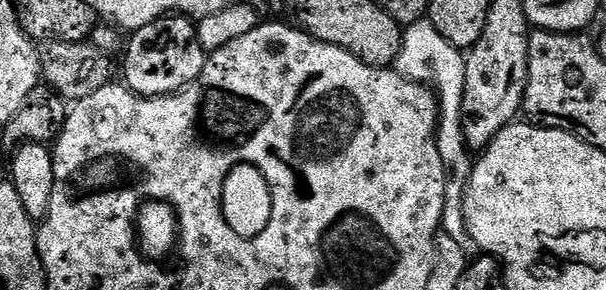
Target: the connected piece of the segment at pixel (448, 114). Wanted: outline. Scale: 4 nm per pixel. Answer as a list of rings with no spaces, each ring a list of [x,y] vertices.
[[[423,20],[405,27],[402,32],[402,47],[398,53],[396,63],[398,73],[403,74],[410,82],[419,86],[428,86],[436,91],[440,117],[438,120],[438,147],[440,160],[446,169],[446,207],[442,213],[441,229],[456,244],[460,244],[470,252],[475,249],[472,236],[466,227],[464,218],[464,198],[466,196],[466,183],[470,181],[472,169],[472,151],[466,145],[466,136],[462,127],[464,92],[466,88],[466,54],[458,50],[440,32],[436,32],[434,25],[429,20]]]

